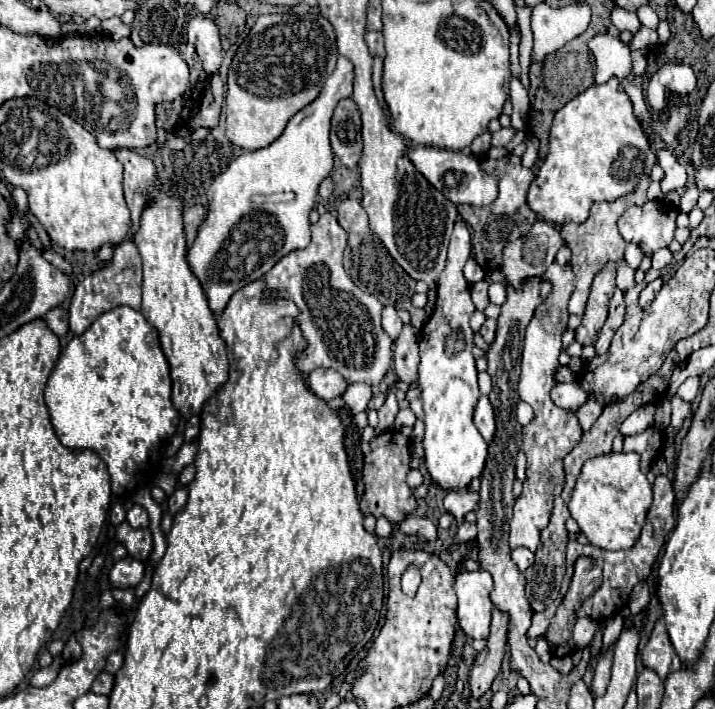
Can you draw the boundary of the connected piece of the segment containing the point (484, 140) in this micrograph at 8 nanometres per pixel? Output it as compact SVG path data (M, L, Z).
M485 131L483 135L479 135L479 137L471 143L471 151L473 151L477 157L485 155L489 147L491 147L491 133L489 133L489 131Z

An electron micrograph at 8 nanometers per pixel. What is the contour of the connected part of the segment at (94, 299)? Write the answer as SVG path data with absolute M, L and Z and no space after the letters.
M125 241L125 243L117 245L111 261L113 261L111 265L107 265L101 271L85 277L75 287L75 293L73 293L71 303L67 307L67 311L69 311L69 329L75 335L83 333L93 323L93 319L97 319L103 311L109 311L109 309L119 307L119 305L129 305L133 309L141 307L141 281L143 281L143 275L141 275L141 257L135 243Z

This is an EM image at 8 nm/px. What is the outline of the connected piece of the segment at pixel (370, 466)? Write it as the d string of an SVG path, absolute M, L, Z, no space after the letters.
M389 429L371 441L371 453L364 457L365 490L359 503L364 516L387 517L389 523L397 525L403 521L403 517L407 517L417 507L411 489L405 485L405 475L409 471L409 457L411 457L409 439L401 431Z

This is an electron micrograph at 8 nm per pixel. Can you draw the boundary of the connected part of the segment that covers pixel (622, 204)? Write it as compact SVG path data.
M649 177L641 179L639 185L635 187L635 191L619 197L617 201L603 201L603 203L593 203L591 207L591 213L587 217L585 223L567 223L561 227L561 237L563 241L569 245L573 257L571 257L571 265L573 265L573 271L577 275L577 283L575 283L575 291L569 299L569 313L573 315L583 315L585 311L585 303L587 303L587 295L589 295L589 287L591 287L591 281L593 277L597 275L597 271L607 263L607 261L621 261L623 259L623 253L625 253L625 239L621 237L621 233L617 231L617 219L621 217L621 213L631 207L631 205L645 205L647 203L647 197L645 197L645 191L649 187Z

